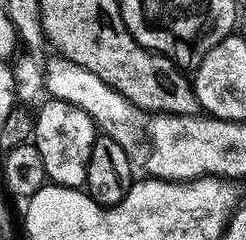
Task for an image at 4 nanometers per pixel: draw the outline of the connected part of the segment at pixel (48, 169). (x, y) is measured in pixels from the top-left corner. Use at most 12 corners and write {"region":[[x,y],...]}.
{"region":[[48,98],[34,116],[46,178],[82,188],[96,134],[77,105]]}

